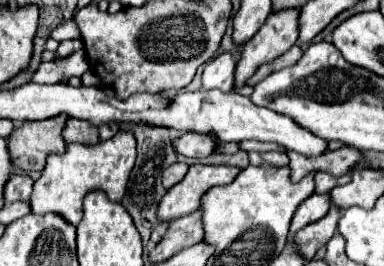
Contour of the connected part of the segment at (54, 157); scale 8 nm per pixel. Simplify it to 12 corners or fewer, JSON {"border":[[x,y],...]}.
{"border":[[136,138],[48,154],[34,182],[32,212],[56,212],[76,226],[82,198],[104,188],[122,200]]}

